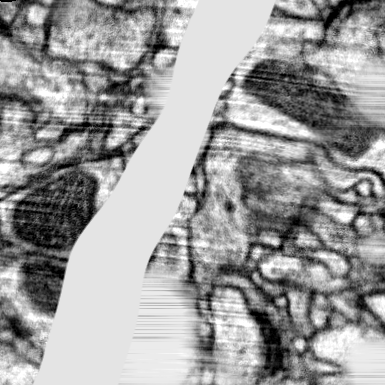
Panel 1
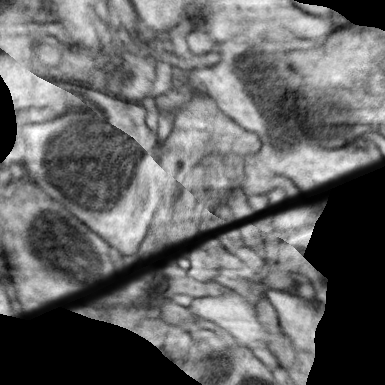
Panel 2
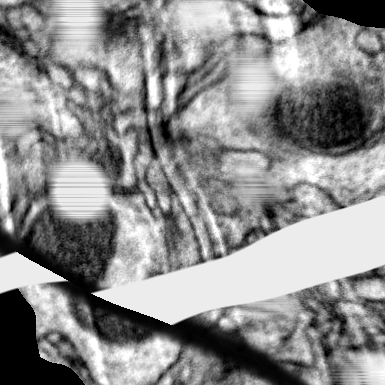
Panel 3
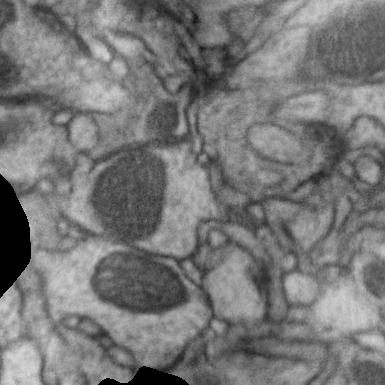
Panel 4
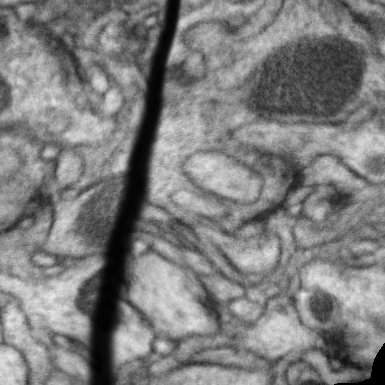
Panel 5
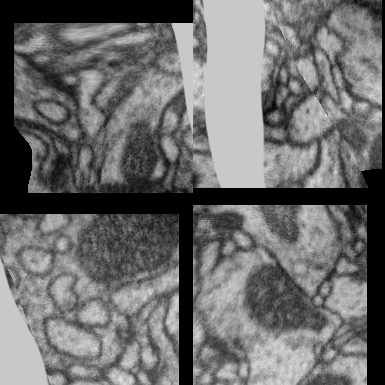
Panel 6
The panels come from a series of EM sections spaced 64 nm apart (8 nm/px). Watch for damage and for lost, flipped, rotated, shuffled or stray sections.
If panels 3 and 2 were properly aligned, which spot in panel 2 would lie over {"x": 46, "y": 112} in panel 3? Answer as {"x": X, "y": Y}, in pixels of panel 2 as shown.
{"x": 66, "y": 10}

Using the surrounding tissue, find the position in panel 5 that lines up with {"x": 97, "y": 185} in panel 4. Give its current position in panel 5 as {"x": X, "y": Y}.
{"x": 78, "y": 213}

